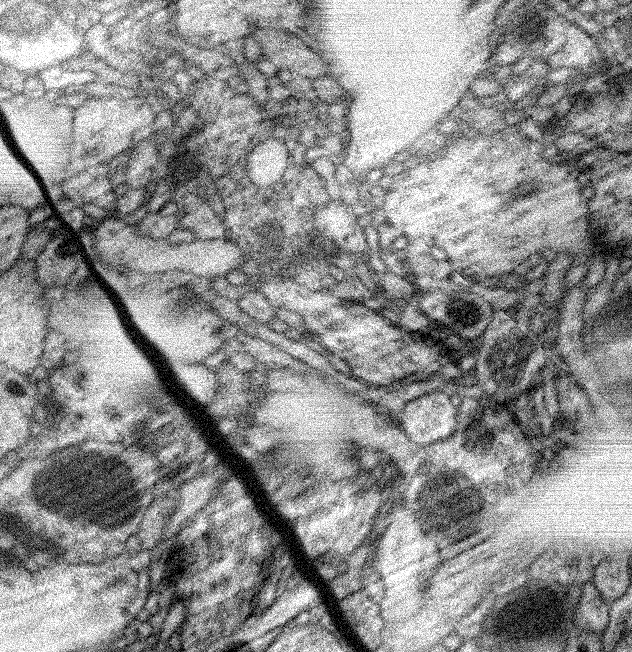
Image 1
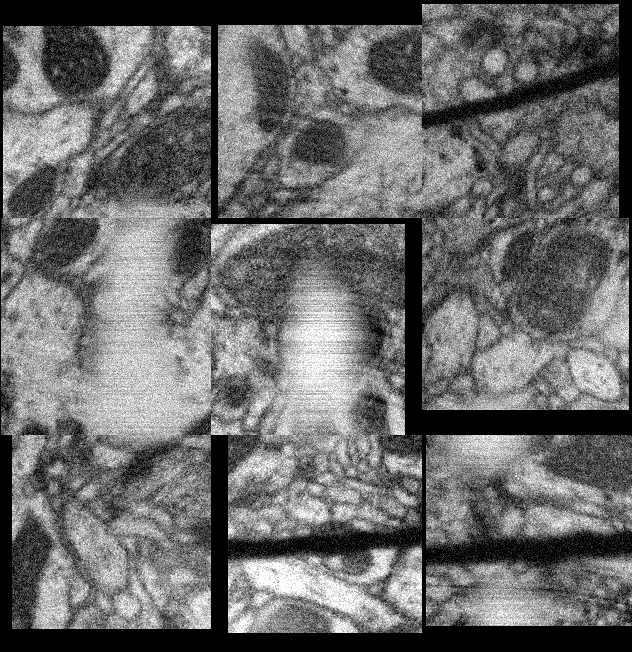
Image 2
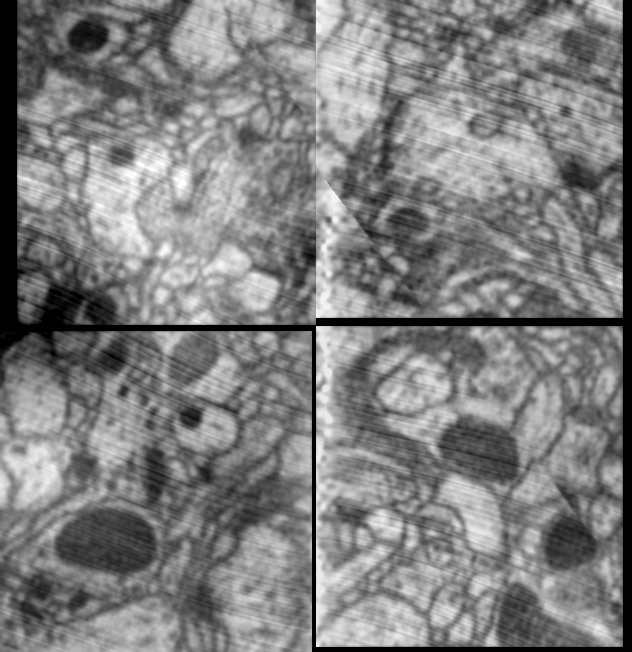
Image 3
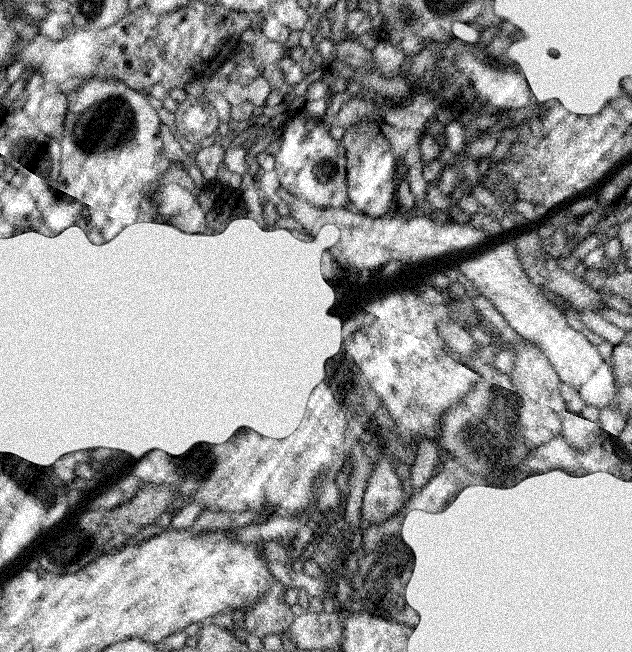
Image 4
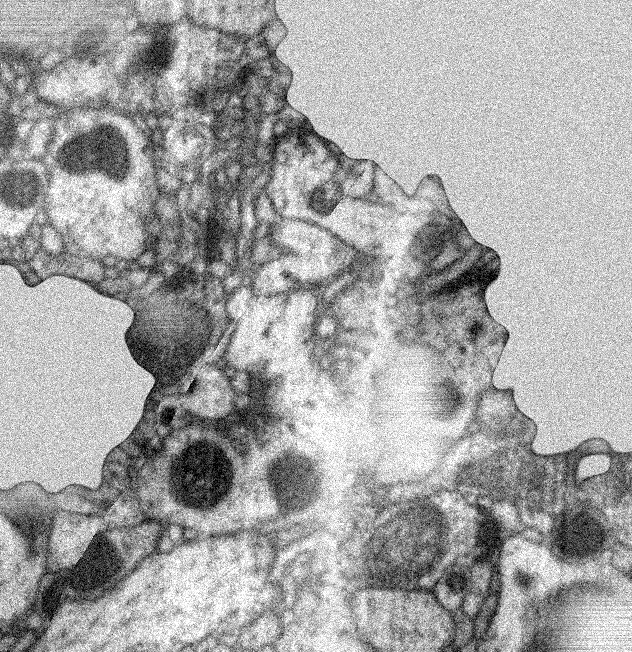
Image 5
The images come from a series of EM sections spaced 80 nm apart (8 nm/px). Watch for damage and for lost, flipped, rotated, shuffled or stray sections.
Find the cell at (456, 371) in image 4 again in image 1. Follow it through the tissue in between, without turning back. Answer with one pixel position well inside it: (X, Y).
(435, 417)

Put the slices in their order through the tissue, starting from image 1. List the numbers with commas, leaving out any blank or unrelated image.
1, 3, 4, 5, 2

